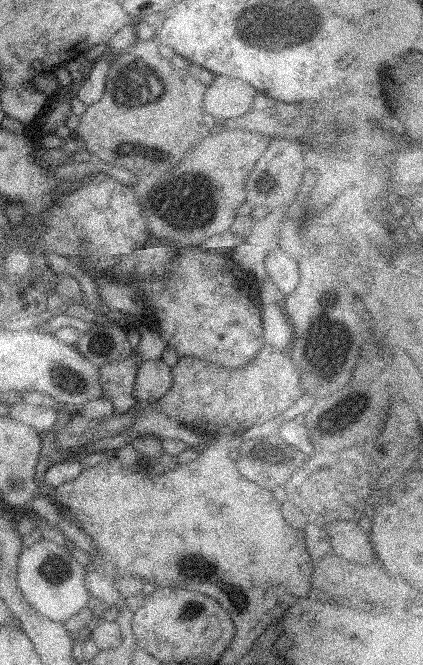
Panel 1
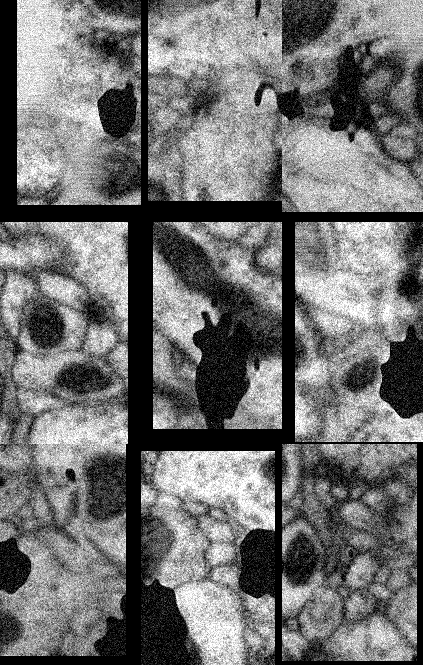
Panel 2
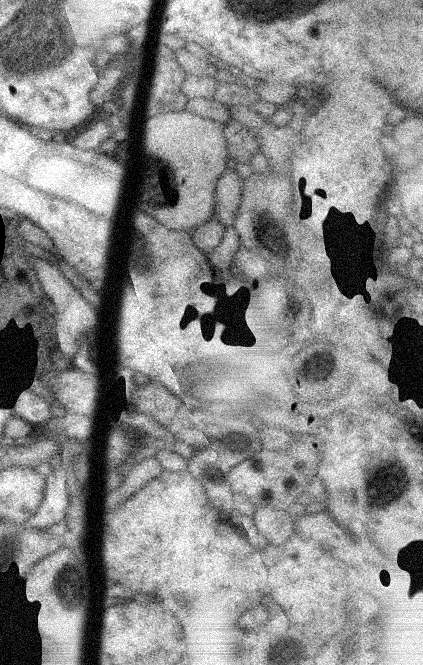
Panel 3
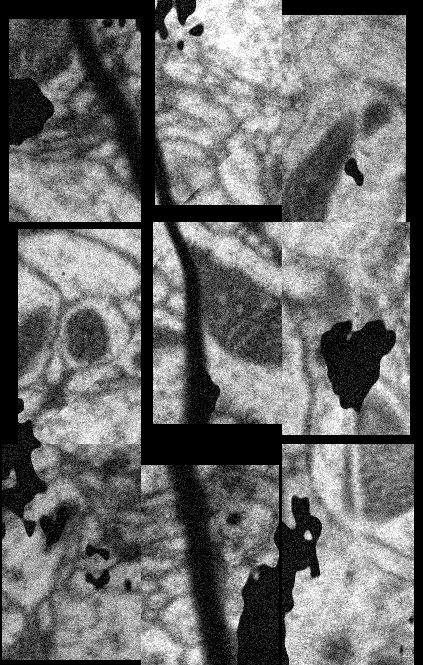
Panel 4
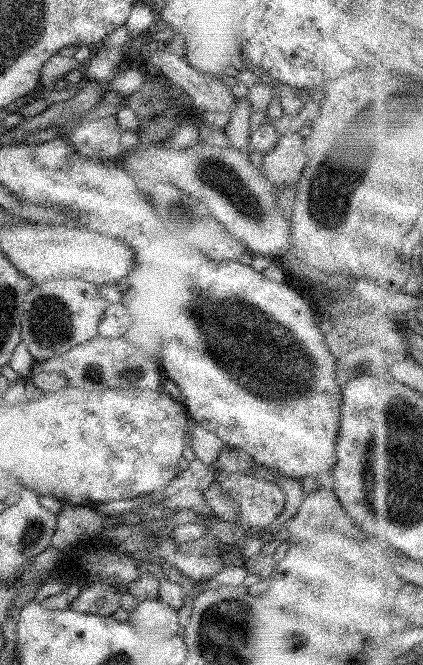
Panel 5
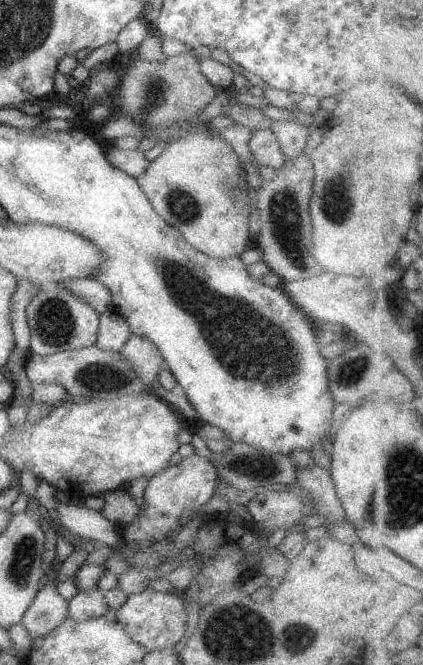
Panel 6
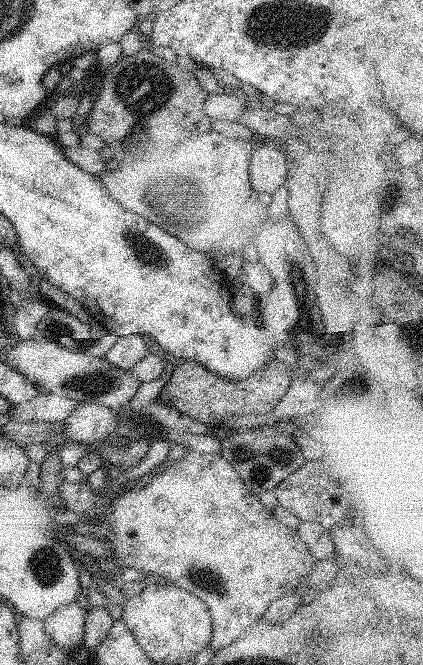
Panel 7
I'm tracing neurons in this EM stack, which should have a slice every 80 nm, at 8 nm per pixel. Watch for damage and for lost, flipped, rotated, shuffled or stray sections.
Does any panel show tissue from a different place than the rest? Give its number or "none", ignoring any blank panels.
none

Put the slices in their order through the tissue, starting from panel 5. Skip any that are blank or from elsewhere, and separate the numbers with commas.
5, 4, 6, 2, 3, 7, 1

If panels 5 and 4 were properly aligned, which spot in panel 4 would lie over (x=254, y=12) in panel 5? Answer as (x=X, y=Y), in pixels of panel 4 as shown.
(x=234, y=14)

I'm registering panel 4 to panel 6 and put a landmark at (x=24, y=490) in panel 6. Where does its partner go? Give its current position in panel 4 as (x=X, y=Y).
(x=60, y=465)

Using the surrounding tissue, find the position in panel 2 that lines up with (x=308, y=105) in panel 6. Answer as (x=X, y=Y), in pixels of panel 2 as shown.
(x=174, y=84)

